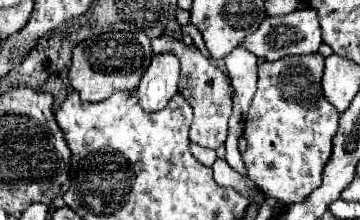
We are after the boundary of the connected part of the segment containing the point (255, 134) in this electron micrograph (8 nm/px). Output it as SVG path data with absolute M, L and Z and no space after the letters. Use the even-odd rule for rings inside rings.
M309 54L263 62L259 66L257 92L245 120L243 136L247 150L243 152L243 162L249 178L253 178L261 192L285 204L305 200L321 186L323 168L331 158L333 136L339 128L341 114L323 94L323 64L325 58L321 54Z

